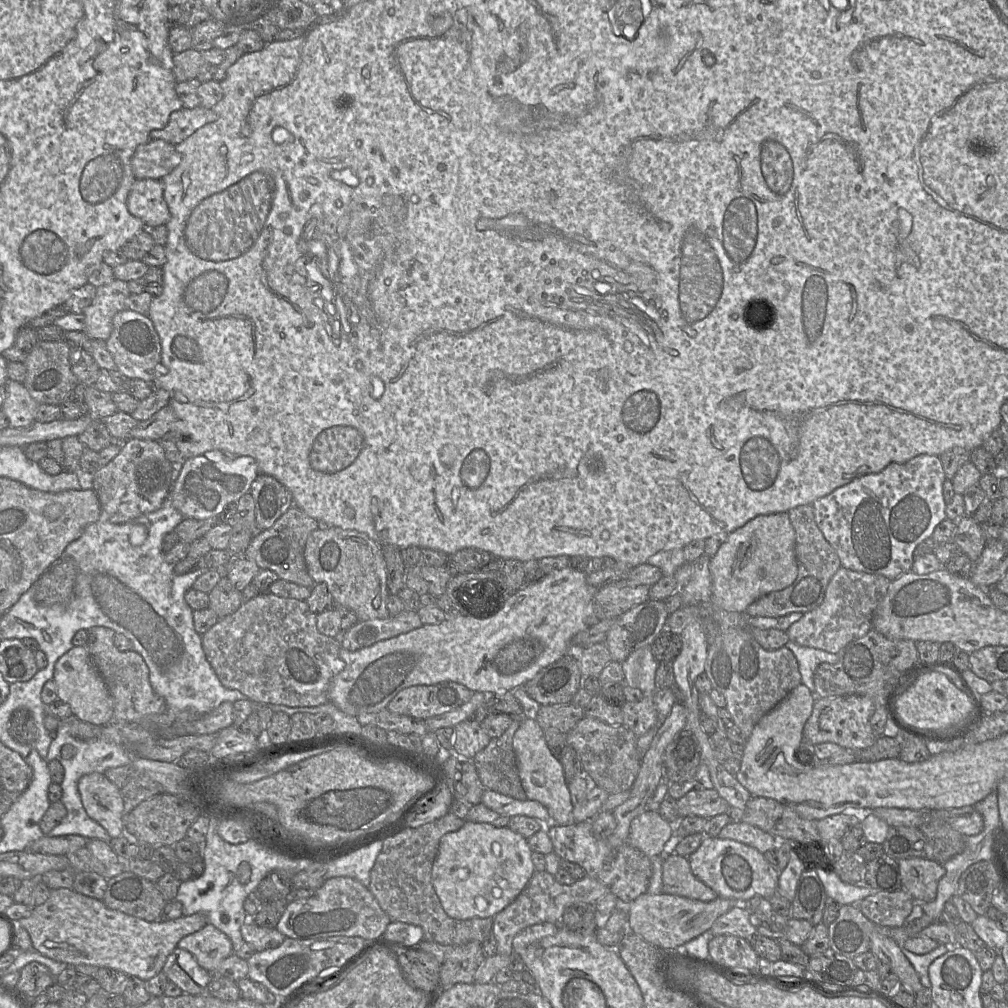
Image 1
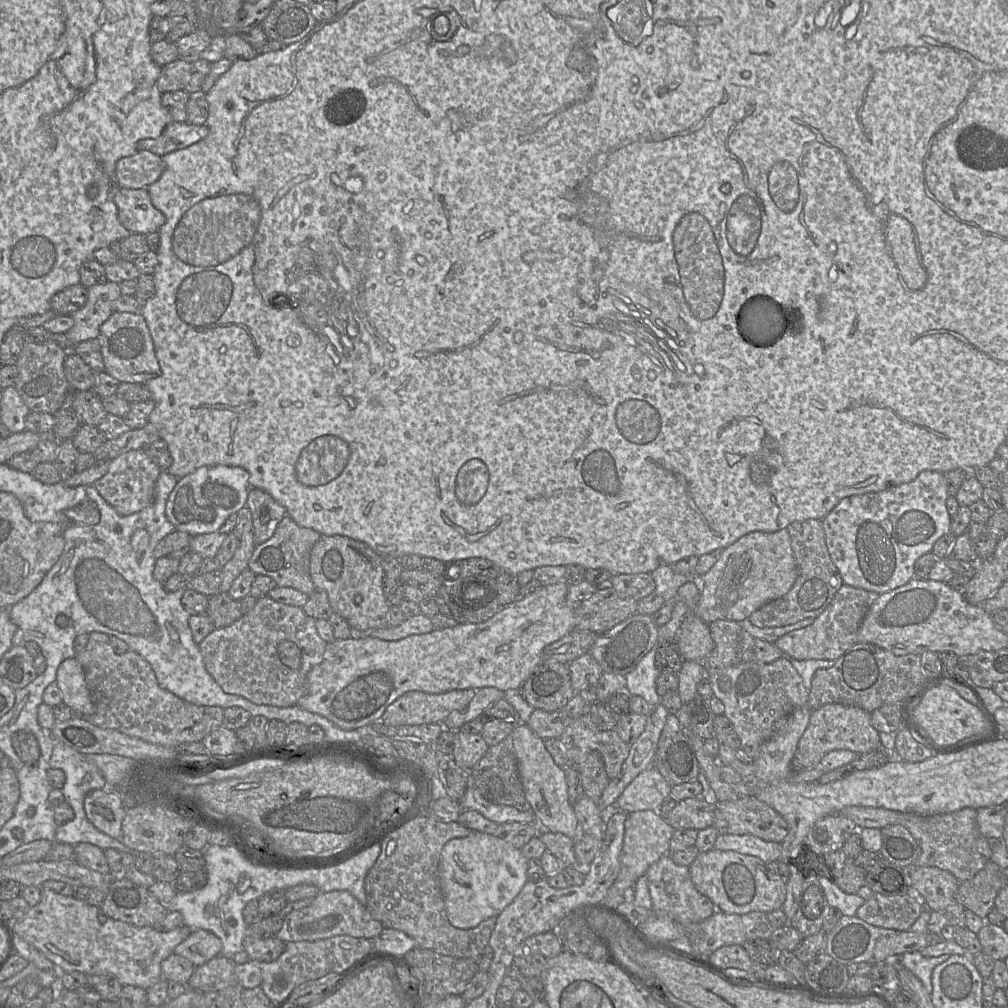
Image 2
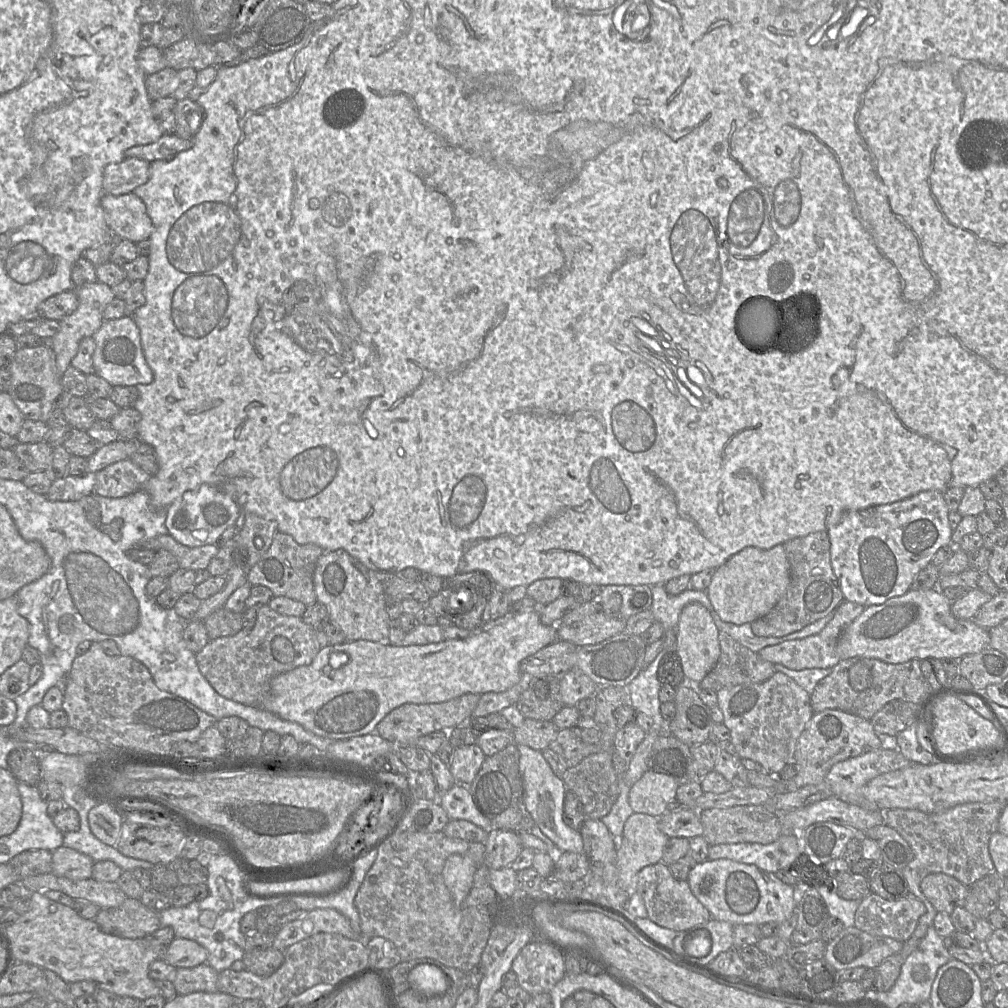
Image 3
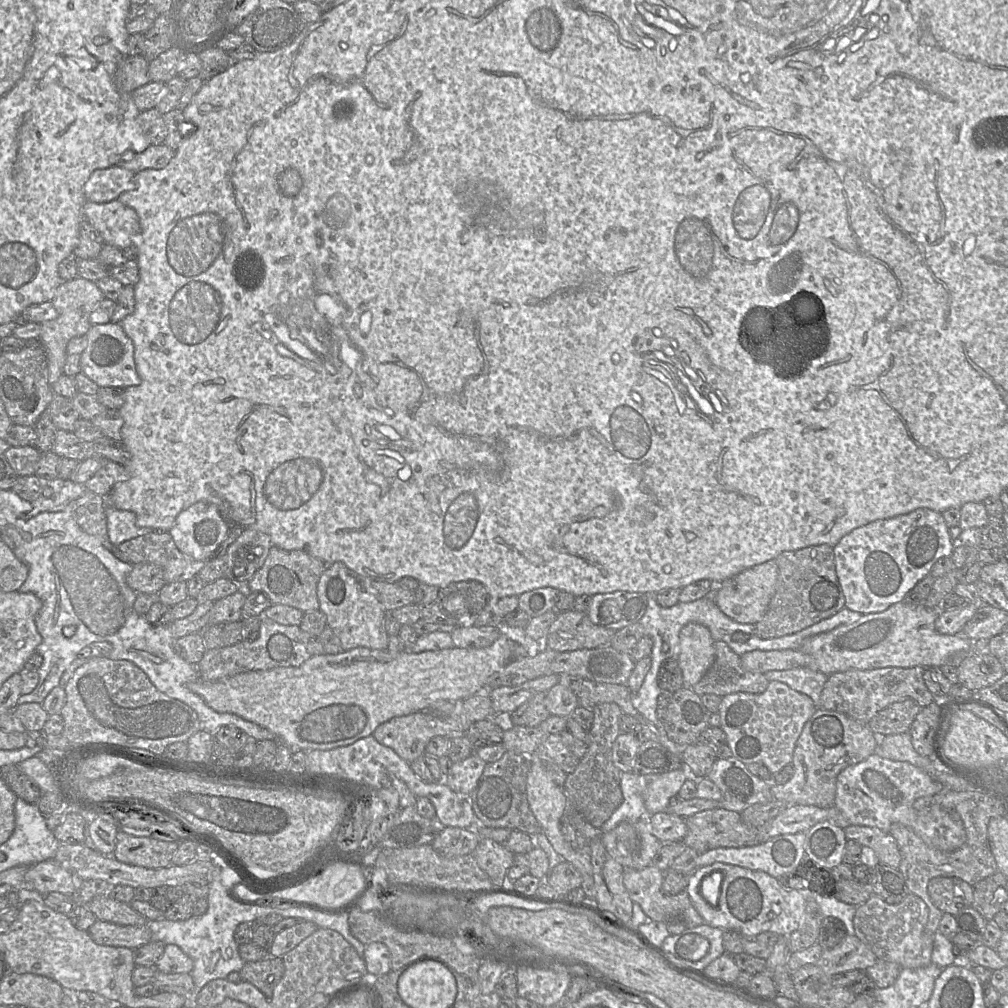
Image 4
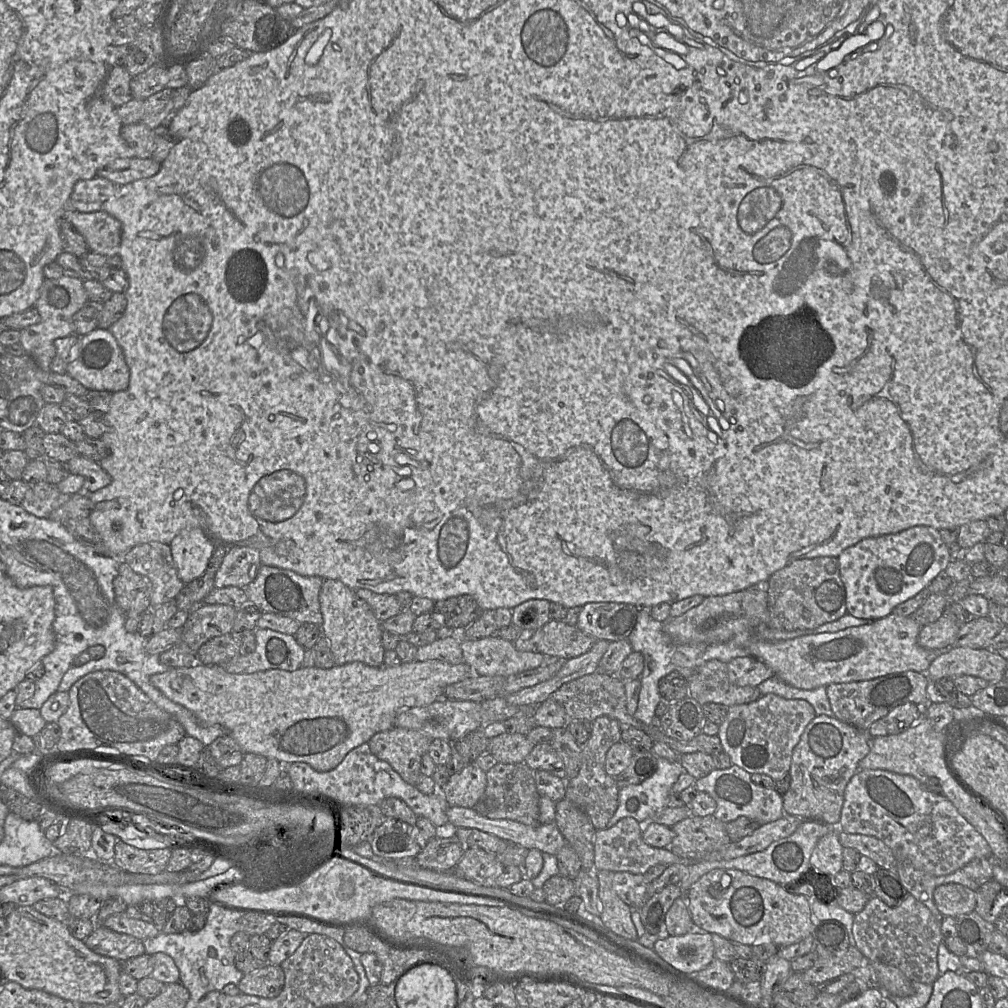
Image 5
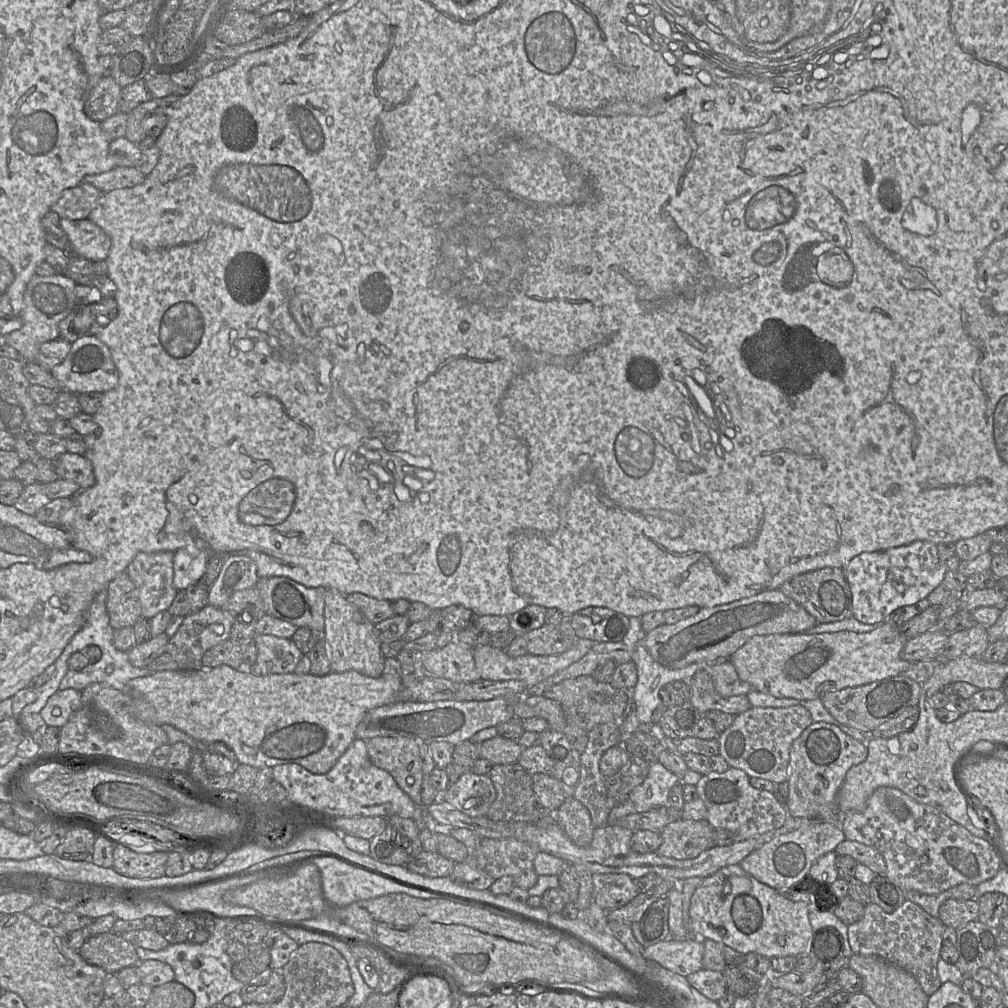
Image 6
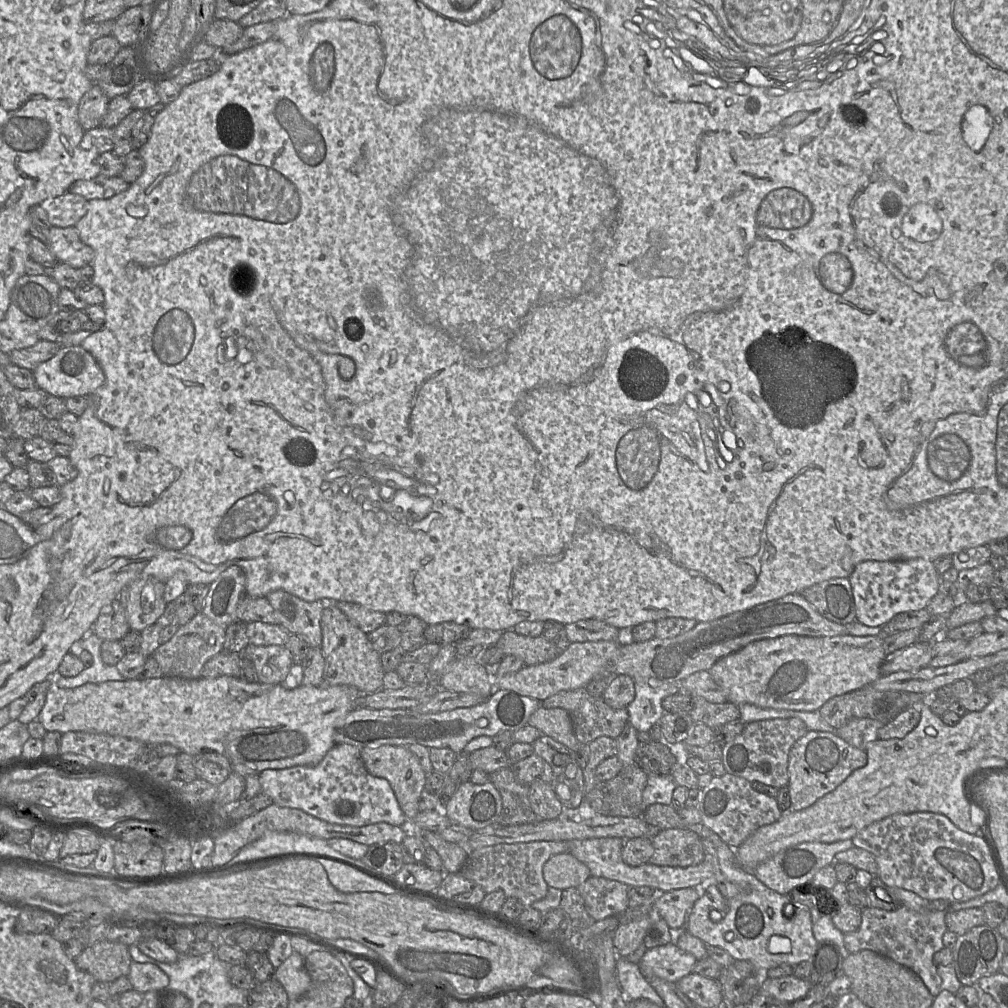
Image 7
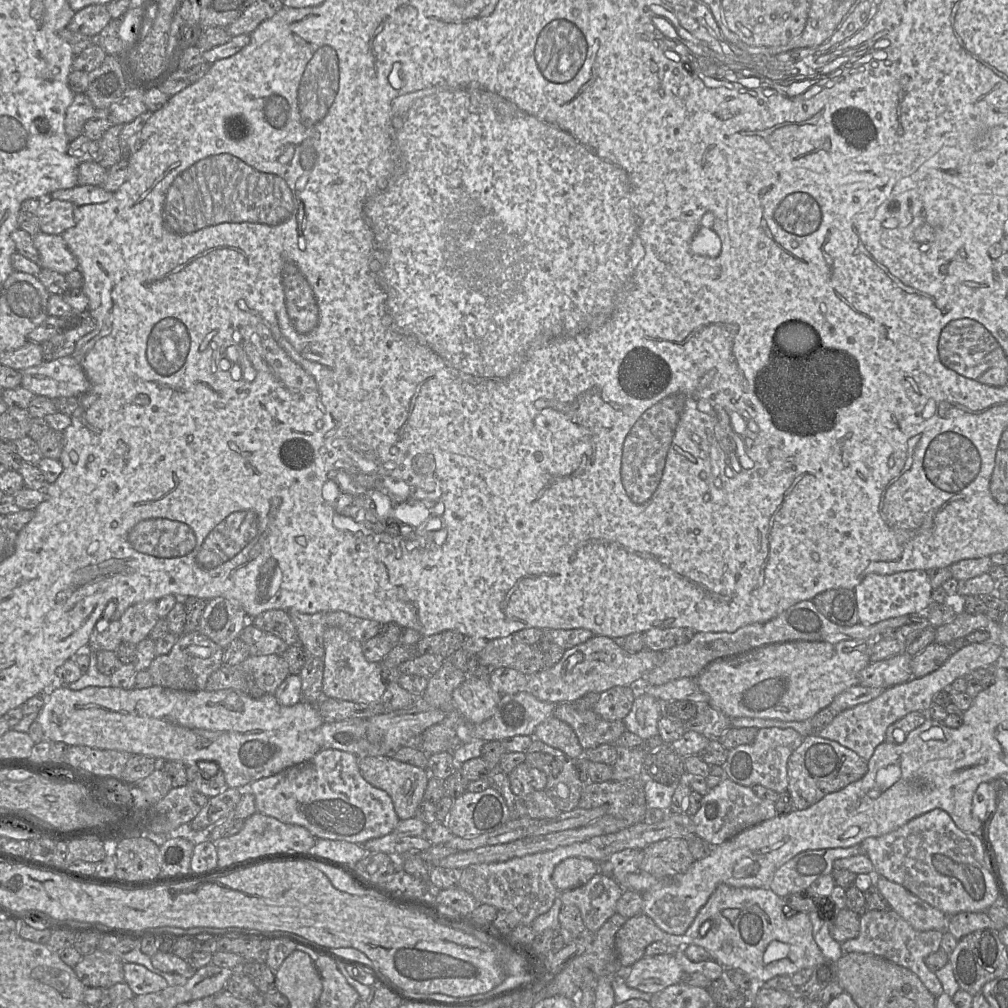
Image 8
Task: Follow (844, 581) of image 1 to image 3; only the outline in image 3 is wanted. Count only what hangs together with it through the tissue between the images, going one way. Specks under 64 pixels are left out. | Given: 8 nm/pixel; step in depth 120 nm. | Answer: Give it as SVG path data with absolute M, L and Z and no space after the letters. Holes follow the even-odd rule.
M844 600L833 612L833 616L828 624L818 634L767 646L757 653L762 659L773 664L781 664L791 670L800 671L811 668L832 669L840 662L840 658L836 652L839 637L864 610L865 607L863 605Z

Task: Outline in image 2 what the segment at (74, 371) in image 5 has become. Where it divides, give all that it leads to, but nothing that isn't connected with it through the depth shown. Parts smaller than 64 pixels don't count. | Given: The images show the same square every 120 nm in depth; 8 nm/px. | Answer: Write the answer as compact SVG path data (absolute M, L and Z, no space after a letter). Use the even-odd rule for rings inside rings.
M114 312L102 324L97 339L101 345L105 371L119 382L146 383L161 374L150 330L140 312Z

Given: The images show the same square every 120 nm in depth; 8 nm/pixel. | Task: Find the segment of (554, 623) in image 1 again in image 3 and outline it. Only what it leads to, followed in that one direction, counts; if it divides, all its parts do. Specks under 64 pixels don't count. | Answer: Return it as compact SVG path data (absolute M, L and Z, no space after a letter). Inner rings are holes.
M536 606L532 610L521 612L521 613L510 612L504 619L497 621L497 622L493 622L492 624L488 625L487 627L484 627L483 629L475 631L471 636L469 636L467 638L463 638L463 639L452 639L452 640L444 639L443 641L438 642L438 643L430 643L430 644L424 644L424 645L410 645L410 646L394 646L394 645L390 644L389 642L373 642L373 641L369 641L369 640L346 641L344 643L337 644L337 645L328 645L328 646L320 649L320 651L318 652L318 654L315 656L315 658L313 659L313 661L310 664L299 666L299 667L297 667L293 670L290 670L288 672L284 672L284 673L281 673L281 674L278 674L277 676L275 676L270 682L270 689L269 689L268 693L265 695L264 700L262 701L262 705L257 706L257 707L262 707L263 709L274 713L275 715L279 716L282 719L299 723L305 729L313 732L314 734L318 735L318 736L321 736L321 737L326 737L326 738L329 738L329 739L332 739L332 740L343 740L343 739L348 739L348 738L352 738L352 737L356 737L356 736L363 736L363 735L375 732L375 728L376 728L377 724L390 711L392 711L393 709L395 709L395 708L397 708L400 705L403 705L405 703L416 703L416 704L440 703L440 702L445 702L445 701L454 699L454 698L462 696L464 694L479 694L479 695L481 695L481 694L484 694L484 693L487 693L487 692L503 692L503 691L511 688L512 686L521 682L523 679L527 678L527 677L524 677L524 675L520 671L521 662L525 658L527 658L528 656L536 653L538 650L540 650L543 647L551 644L556 639L557 639L556 627L544 625L540 621L539 606Z

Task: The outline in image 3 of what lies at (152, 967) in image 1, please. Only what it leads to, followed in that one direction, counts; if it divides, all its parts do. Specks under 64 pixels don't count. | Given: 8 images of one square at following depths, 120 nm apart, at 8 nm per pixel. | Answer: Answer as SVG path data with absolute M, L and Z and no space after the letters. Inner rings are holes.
M41 891L34 892L30 899L31 905L28 911L2 931L9 965L13 965L14 962L33 964L54 971L67 983L88 980L117 996L129 996L142 1001L162 995L162 991L148 975L150 964L163 957L162 946L152 945L145 937L131 939L105 933L95 920L82 918L73 908L50 900Z

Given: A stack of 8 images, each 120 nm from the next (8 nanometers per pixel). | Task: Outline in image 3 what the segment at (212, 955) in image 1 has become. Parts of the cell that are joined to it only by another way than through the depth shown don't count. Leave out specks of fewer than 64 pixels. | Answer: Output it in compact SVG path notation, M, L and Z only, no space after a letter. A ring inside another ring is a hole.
M176 938L166 947L162 959L176 968L192 968L206 963L208 951L194 940Z

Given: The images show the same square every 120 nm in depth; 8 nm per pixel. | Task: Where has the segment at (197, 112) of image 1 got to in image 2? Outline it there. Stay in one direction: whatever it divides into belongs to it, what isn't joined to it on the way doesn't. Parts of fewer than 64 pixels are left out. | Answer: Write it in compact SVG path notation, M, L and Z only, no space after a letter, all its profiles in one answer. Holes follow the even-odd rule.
M172 121L159 137L139 140L137 151L148 150L162 157L201 141L208 133L209 128L206 124L194 125Z

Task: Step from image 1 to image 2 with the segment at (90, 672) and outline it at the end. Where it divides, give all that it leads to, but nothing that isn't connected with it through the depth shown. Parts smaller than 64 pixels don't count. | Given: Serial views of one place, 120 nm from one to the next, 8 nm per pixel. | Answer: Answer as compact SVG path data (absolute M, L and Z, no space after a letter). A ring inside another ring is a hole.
M75 657L68 658L59 665L56 683L61 691L62 702L73 710L74 715L90 717L94 713L95 705L86 684L83 668Z

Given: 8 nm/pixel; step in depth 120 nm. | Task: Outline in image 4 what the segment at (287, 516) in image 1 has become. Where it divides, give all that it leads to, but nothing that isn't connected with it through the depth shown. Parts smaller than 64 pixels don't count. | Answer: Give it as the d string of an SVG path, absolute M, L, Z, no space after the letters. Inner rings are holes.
M272 545L263 566L255 572L245 586L240 587L244 588L246 593L257 591L265 593L271 605L288 605L306 613L319 610L317 584L326 568L326 563L305 551L287 551Z

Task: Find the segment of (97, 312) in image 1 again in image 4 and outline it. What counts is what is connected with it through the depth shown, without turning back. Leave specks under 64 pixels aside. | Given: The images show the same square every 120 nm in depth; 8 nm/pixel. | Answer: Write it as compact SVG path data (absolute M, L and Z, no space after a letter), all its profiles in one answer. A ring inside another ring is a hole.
M77 277L69 281L62 281L58 286L52 303L58 312L57 318L41 323L39 341L47 353L49 377L52 386L61 375L66 360L66 349L70 339L86 335L91 328L90 314L105 298L95 282Z

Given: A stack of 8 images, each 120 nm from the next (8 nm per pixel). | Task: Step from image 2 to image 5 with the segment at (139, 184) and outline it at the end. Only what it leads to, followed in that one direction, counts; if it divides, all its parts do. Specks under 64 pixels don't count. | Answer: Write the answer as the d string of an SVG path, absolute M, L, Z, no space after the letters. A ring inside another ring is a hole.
M100 176L79 180L67 202L66 212L90 213L102 210L102 205L113 197L121 186L123 185L117 185Z

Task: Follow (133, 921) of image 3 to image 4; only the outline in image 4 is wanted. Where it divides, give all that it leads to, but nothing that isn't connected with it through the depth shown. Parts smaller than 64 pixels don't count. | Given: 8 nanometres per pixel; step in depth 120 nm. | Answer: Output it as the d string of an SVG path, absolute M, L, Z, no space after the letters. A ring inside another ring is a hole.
M97 919L87 932L95 943L106 946L136 949L151 941L148 922L142 926L123 926Z

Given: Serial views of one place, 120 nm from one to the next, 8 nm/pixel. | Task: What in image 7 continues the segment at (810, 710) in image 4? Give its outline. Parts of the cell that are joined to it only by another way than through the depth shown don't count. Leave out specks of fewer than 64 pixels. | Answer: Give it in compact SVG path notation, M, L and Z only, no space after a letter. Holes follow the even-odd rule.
M797 717L774 718L745 723L743 731L723 744L721 762L729 774L745 778L750 783L762 782L781 788L788 784L788 755L793 744L808 731Z

